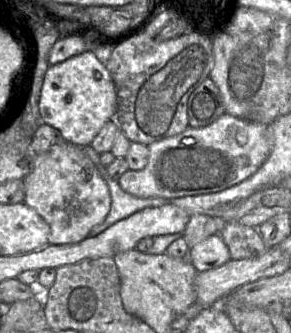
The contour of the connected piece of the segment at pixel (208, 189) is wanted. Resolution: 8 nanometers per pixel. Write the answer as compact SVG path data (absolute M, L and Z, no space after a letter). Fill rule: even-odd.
M224 113L212 124L202 128L188 127L184 132L151 143L148 163L142 170L128 170L118 183L123 191L138 198L179 198L215 193L239 184L254 174L272 150L270 125L252 122Z

